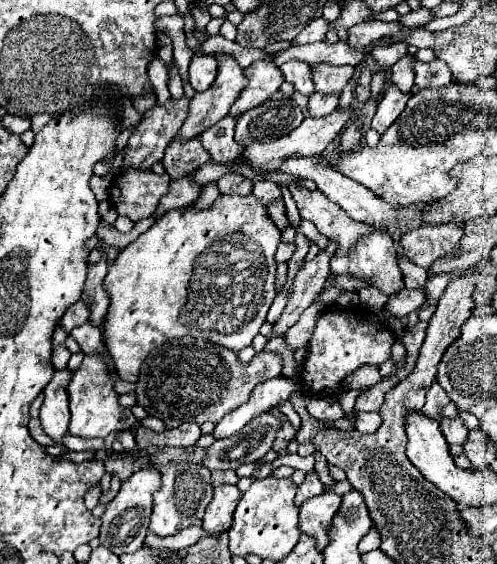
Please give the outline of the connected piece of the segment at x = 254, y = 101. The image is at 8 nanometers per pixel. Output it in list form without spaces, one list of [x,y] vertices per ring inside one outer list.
[[[255,61],[245,69],[245,75],[249,79],[249,85],[241,91],[239,99],[233,103],[229,115],[239,117],[247,109],[253,109],[267,99],[273,97],[273,93],[279,91],[283,79],[283,73],[279,67],[275,67],[271,61]]]

